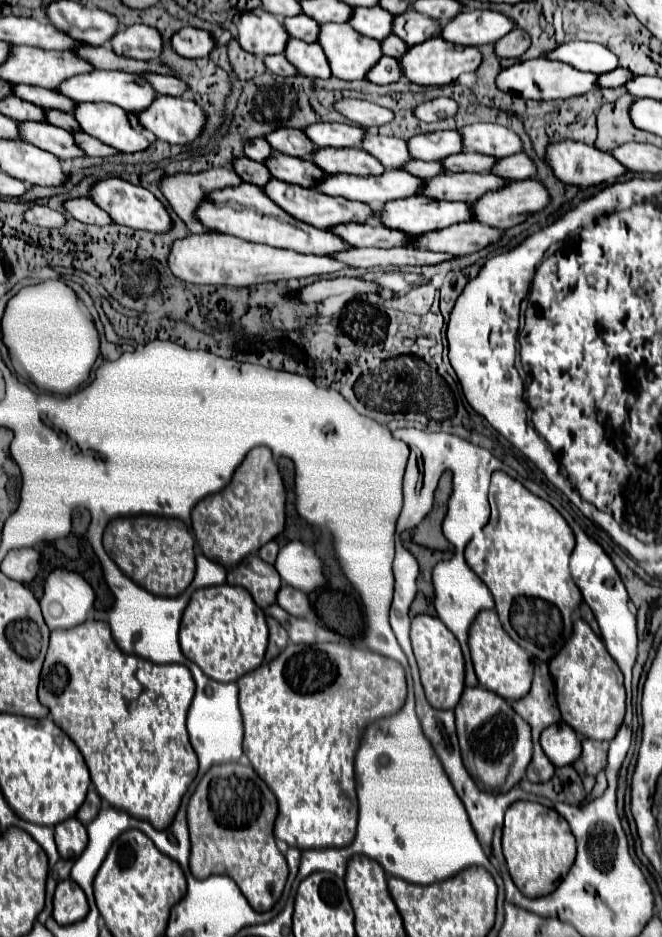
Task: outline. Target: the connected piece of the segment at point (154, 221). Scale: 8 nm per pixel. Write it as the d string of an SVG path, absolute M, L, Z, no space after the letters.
M105 178L97 184L91 186L89 198L103 210L107 210L107 214L111 216L113 222L135 228L135 230L149 230L149 232L165 232L171 228L171 220L163 208L163 204L145 188L141 186L133 186L127 180L121 178Z

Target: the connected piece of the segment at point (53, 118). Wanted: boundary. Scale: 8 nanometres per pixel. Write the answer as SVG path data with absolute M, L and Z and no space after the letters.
M45 108L43 112L45 112L45 122L47 122L47 124L59 126L59 128L63 128L63 130L67 130L67 132L69 132L69 130L71 130L71 132L79 130L79 126L75 126L75 120L71 118L71 114L61 112L61 110L51 110L51 108Z

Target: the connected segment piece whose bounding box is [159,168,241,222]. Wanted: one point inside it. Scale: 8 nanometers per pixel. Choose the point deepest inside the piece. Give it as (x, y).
(183, 191)

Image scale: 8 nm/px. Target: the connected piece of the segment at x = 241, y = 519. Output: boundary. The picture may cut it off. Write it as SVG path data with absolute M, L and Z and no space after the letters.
M253 448L235 470L225 490L203 498L191 512L193 532L201 552L223 568L231 568L259 550L285 526L285 488L269 448Z

